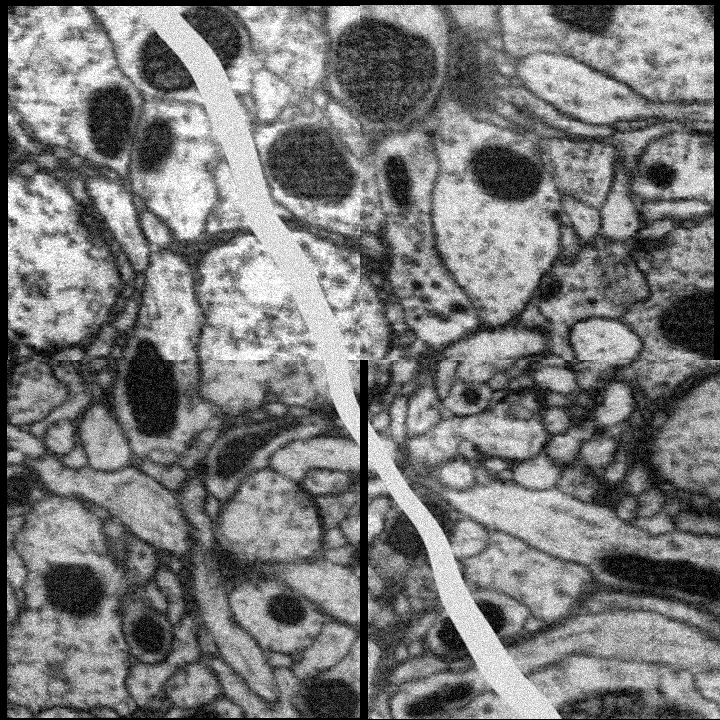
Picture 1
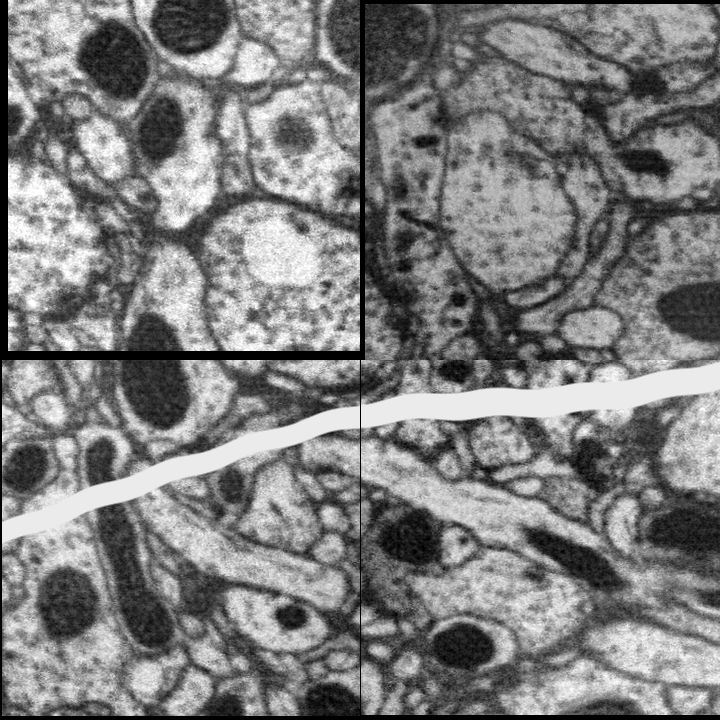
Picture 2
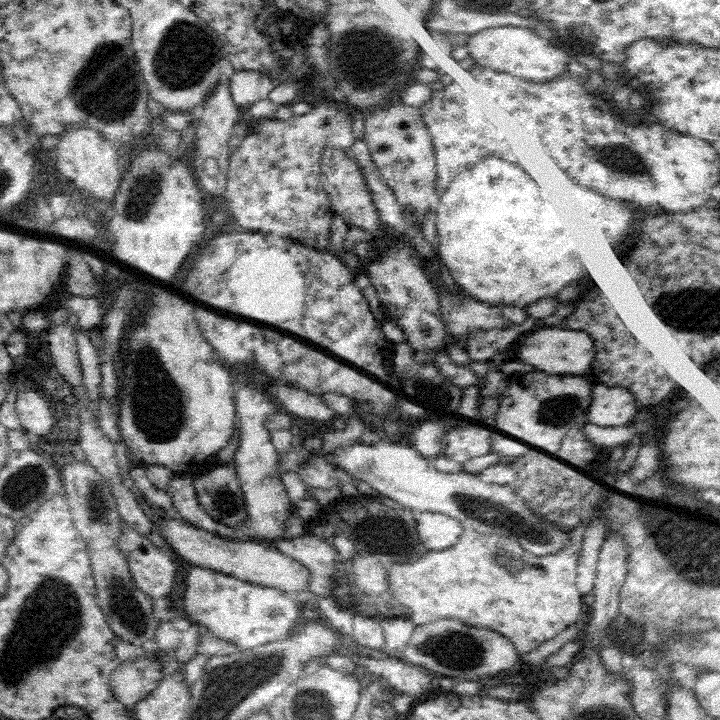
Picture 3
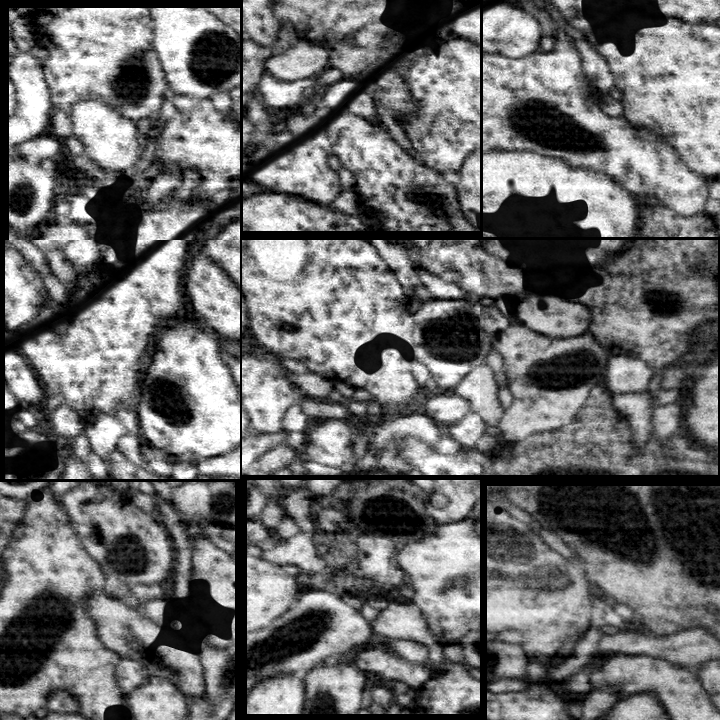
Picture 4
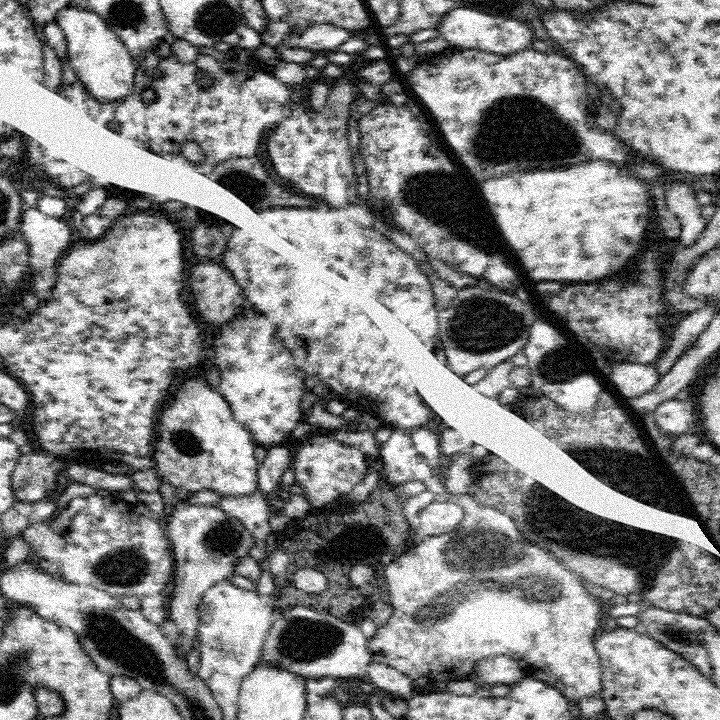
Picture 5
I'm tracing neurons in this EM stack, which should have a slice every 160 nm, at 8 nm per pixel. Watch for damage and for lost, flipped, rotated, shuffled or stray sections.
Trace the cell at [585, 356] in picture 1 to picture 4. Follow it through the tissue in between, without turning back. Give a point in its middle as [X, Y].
[550, 315]

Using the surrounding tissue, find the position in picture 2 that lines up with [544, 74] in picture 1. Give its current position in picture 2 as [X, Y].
[545, 53]

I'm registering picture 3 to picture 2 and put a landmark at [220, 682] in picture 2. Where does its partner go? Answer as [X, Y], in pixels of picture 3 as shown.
[205, 682]

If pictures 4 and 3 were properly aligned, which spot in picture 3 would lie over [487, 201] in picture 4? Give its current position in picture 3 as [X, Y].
[480, 230]

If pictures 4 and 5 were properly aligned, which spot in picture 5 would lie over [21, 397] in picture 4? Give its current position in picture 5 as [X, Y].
[25, 421]

